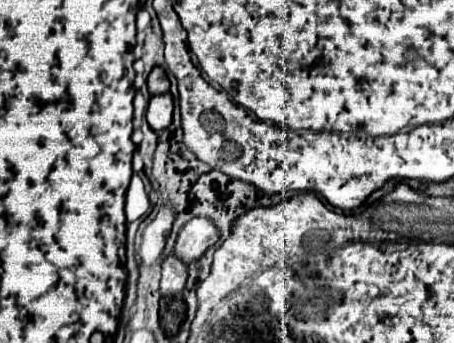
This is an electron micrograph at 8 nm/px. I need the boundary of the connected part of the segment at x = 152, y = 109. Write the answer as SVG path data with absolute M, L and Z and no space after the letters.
M153 95L147 109L147 123L155 133L163 133L171 125L173 99L171 95Z

